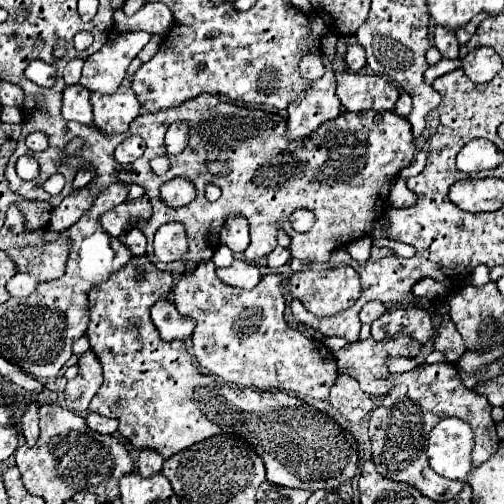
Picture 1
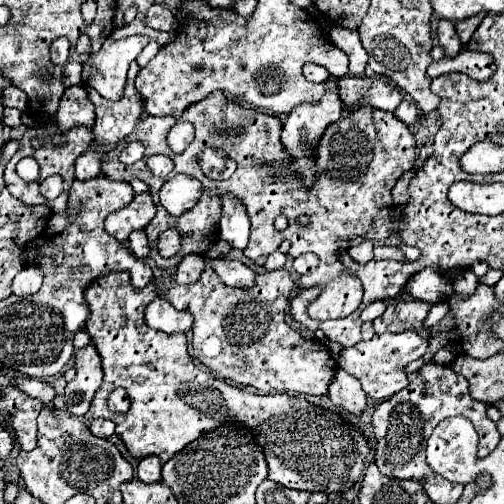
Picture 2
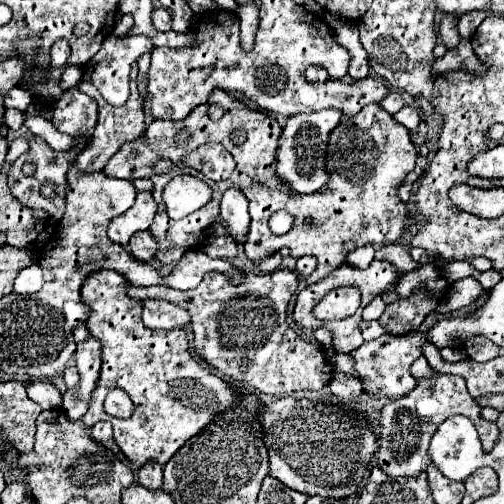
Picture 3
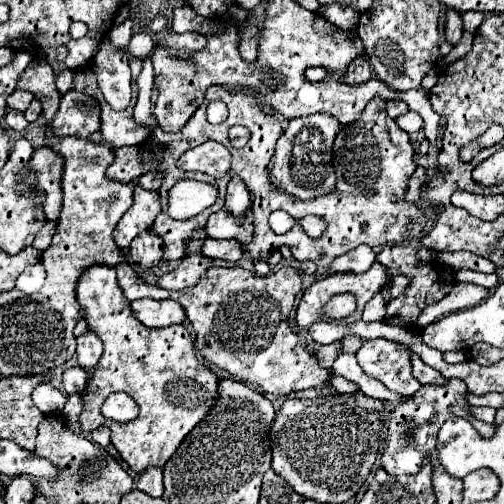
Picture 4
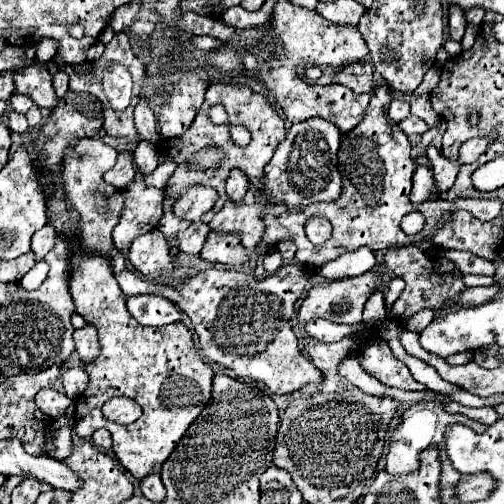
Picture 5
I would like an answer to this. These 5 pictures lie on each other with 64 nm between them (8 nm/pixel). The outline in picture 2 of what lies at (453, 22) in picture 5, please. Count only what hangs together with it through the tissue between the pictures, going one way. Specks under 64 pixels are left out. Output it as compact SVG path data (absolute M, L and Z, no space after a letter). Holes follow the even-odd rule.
M440 20L436 34L438 34L438 44L444 48L446 56L456 56L456 52L462 50L462 42L454 30L454 24L448 24L448 20Z

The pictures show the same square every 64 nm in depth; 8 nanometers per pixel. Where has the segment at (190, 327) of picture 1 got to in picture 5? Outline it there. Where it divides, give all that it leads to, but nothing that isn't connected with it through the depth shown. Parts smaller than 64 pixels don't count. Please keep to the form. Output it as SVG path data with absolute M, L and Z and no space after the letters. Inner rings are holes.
M144 294L144 296L130 296L126 298L128 312L142 324L142 326L166 326L178 322L182 318L180 308L162 296Z

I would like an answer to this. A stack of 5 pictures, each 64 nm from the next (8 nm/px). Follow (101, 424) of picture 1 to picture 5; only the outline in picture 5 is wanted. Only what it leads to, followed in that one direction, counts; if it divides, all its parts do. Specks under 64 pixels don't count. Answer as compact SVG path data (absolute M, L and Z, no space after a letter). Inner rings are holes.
M104 428L96 430L96 432L92 434L92 444L94 444L94 446L98 446L98 448L102 448L102 450L108 450L108 448L112 446L110 432L108 432L108 430L104 430Z

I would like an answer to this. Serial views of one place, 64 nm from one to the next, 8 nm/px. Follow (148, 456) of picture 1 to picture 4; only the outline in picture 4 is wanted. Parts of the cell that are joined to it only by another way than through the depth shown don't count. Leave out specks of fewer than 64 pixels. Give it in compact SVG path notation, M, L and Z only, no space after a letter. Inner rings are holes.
M156 466L146 468L138 476L136 486L138 486L138 490L142 490L142 492L146 492L150 496L162 496L162 492L164 492L164 486L162 486L162 468L156 468Z

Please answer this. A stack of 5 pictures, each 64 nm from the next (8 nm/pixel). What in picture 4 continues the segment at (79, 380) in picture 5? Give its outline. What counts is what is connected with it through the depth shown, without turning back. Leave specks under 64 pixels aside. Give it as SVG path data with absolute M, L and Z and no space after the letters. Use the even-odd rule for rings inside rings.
M66 368L64 374L62 374L62 384L64 384L64 390L66 394L72 394L72 392L78 392L86 386L86 372L82 368Z

